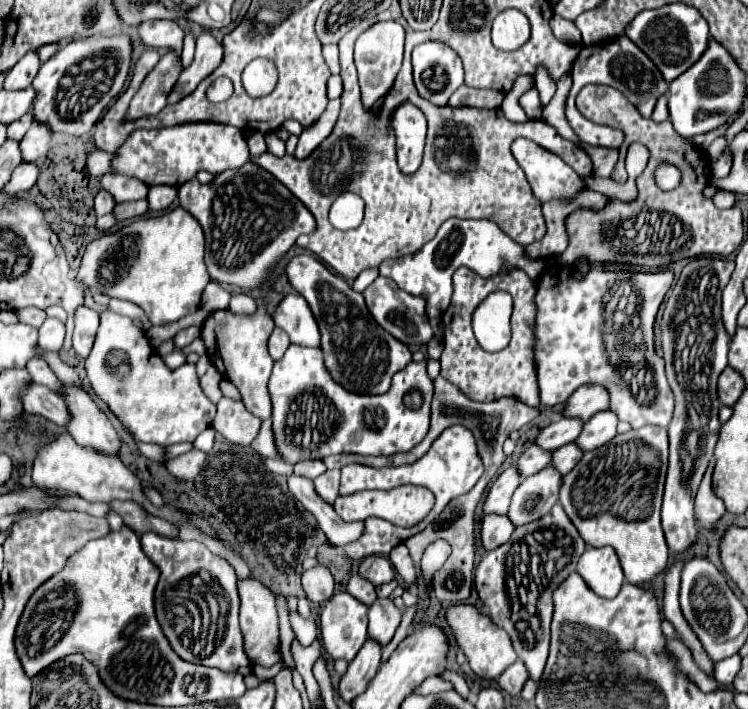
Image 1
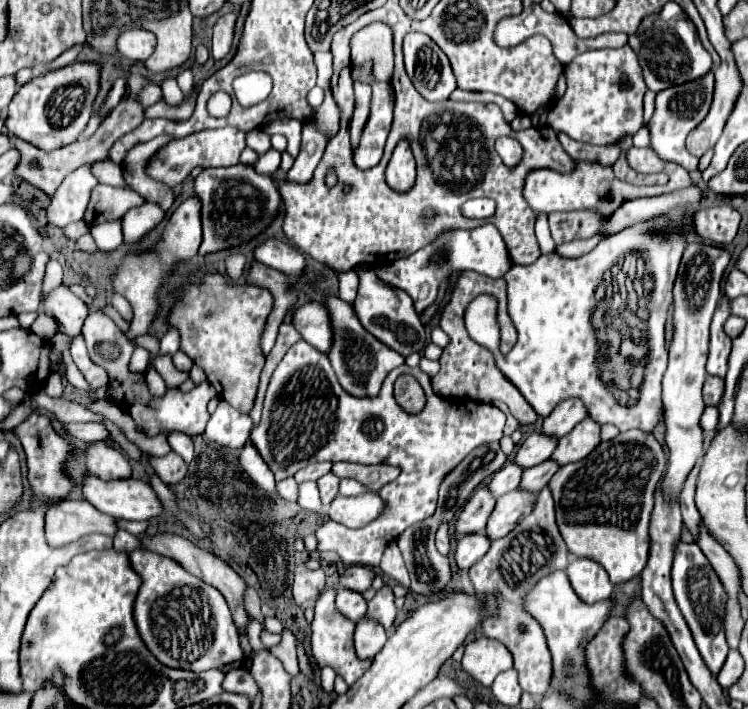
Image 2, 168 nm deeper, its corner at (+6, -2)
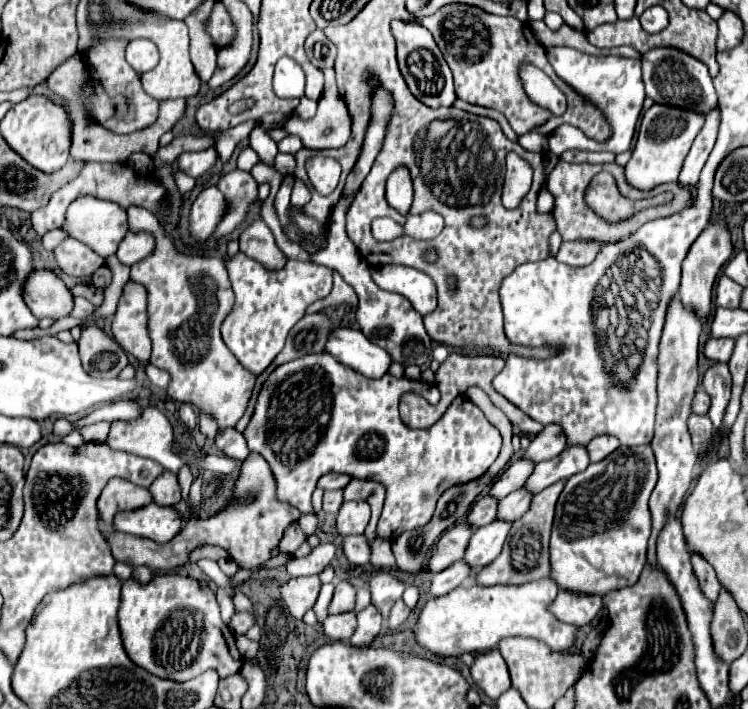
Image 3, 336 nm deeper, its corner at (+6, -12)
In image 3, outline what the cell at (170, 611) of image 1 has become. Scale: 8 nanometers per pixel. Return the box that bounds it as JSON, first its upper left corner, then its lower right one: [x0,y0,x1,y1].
[118,574,244,682]

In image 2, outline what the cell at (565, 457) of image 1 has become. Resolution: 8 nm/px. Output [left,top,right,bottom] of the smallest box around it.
[518,460,558,492]

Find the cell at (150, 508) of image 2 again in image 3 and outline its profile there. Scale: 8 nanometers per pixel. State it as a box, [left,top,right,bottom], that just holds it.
[112,502,182,544]

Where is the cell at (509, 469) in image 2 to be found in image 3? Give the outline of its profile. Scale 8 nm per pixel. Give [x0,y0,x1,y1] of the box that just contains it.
[468,494,498,528]

